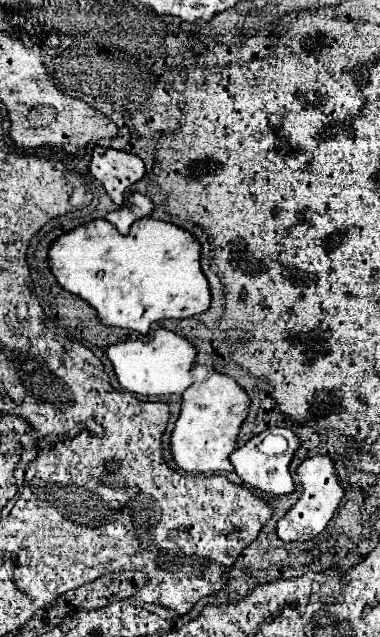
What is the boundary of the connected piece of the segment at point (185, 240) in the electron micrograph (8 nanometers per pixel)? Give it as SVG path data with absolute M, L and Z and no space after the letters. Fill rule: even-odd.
M141 218L135 220L129 234L123 236L115 230L111 222L93 220L63 234L57 242L53 242L53 246L49 248L49 266L57 282L67 292L81 296L97 310L103 324L131 328L141 334L147 334L149 326L157 320L189 318L209 308L211 294L207 278L199 266L199 256L201 256L201 244L197 242L197 238L175 224L155 218Z

